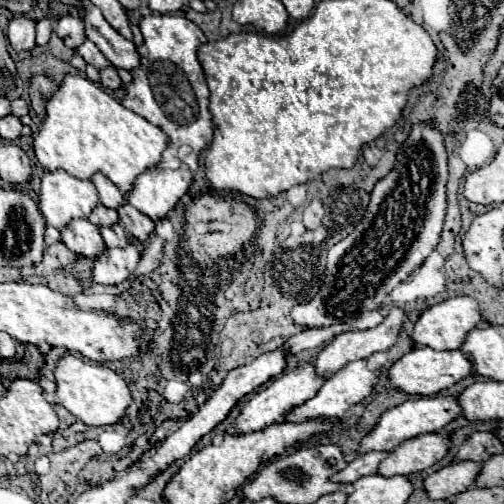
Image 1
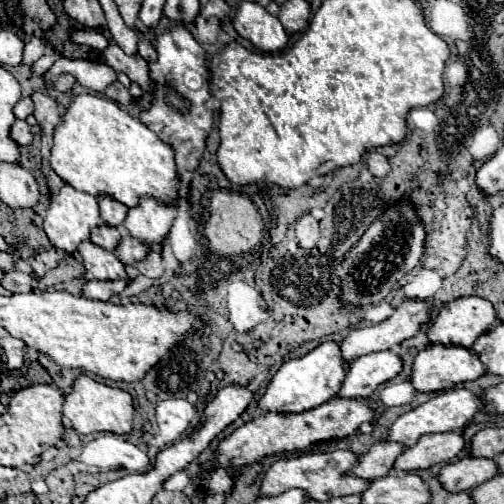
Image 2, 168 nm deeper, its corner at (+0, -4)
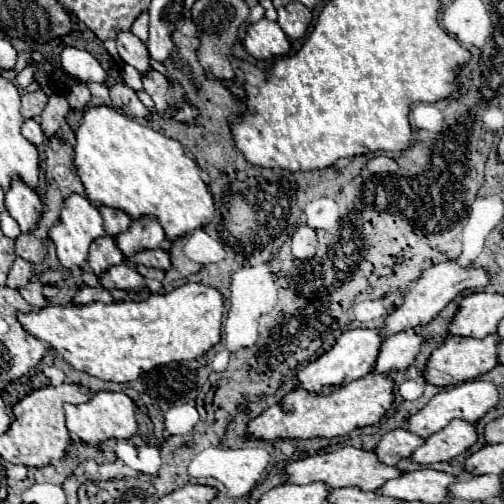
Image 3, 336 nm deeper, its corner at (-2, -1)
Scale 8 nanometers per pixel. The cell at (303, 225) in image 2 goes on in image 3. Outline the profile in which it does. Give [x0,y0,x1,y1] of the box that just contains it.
[292,225,316,259]

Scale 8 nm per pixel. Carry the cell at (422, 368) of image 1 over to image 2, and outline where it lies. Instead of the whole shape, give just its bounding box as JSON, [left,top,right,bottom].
[412,344,486,392]

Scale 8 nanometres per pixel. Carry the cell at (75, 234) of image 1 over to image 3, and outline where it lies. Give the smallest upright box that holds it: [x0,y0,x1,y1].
[100,263,144,291]

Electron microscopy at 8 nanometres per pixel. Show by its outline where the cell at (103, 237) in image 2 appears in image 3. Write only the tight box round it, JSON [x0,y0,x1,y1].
[88,235,124,277]

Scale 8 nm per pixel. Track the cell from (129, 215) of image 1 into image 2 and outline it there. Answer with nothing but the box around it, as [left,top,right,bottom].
[134,252,164,278]

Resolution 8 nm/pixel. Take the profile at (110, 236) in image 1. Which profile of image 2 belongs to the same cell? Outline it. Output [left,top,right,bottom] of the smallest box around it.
[114,236,150,264]

